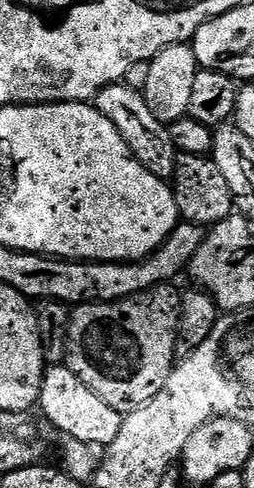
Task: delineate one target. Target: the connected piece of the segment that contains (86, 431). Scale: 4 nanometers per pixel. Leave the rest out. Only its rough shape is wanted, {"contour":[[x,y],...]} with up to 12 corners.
{"contour":[[65,364],[43,373],[37,410],[62,437],[106,448],[125,417]]}

